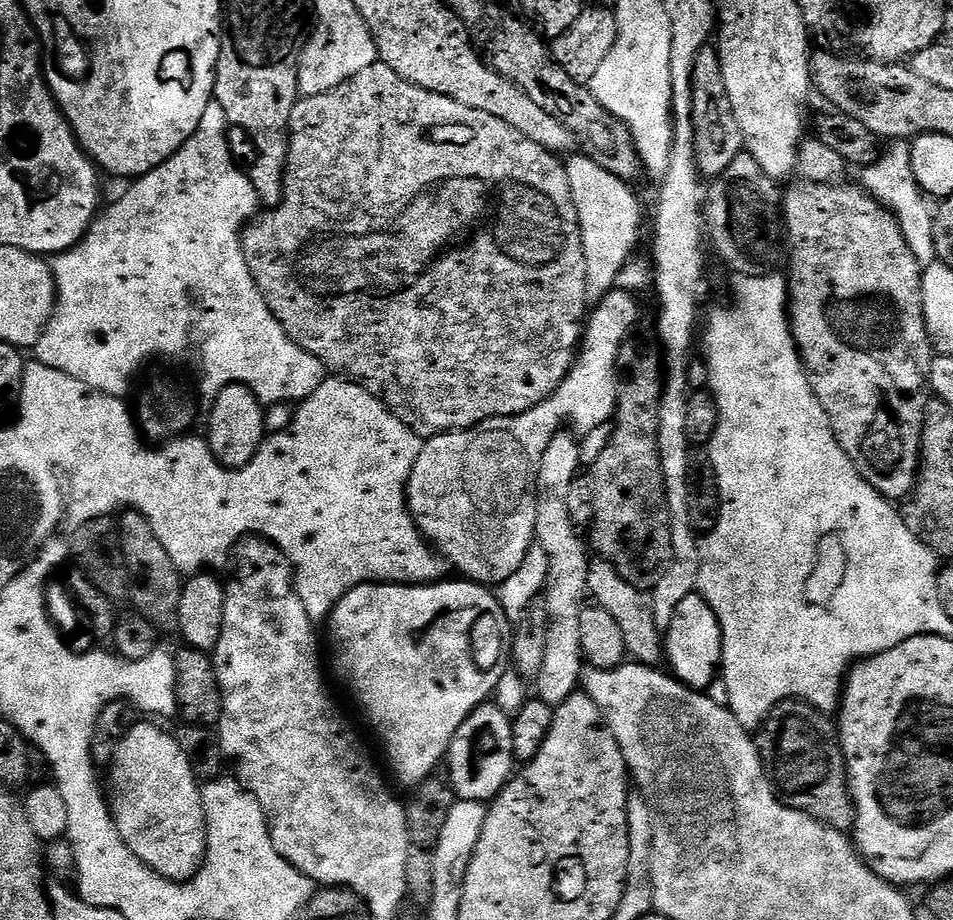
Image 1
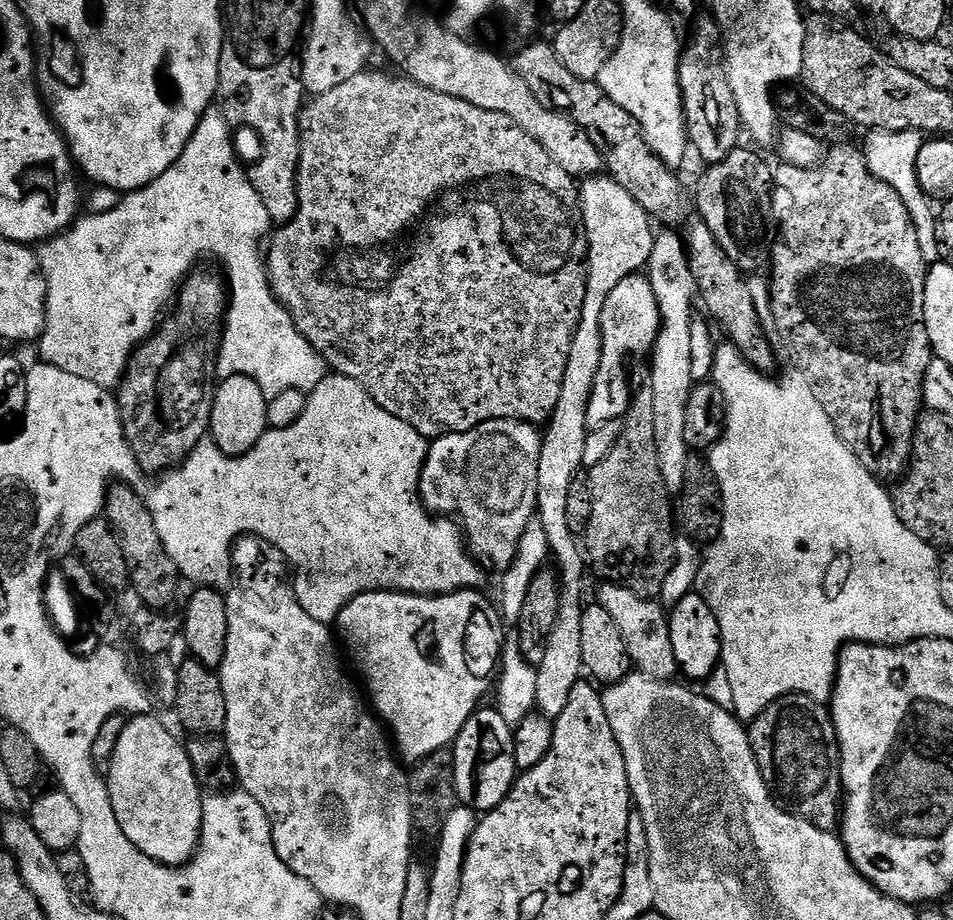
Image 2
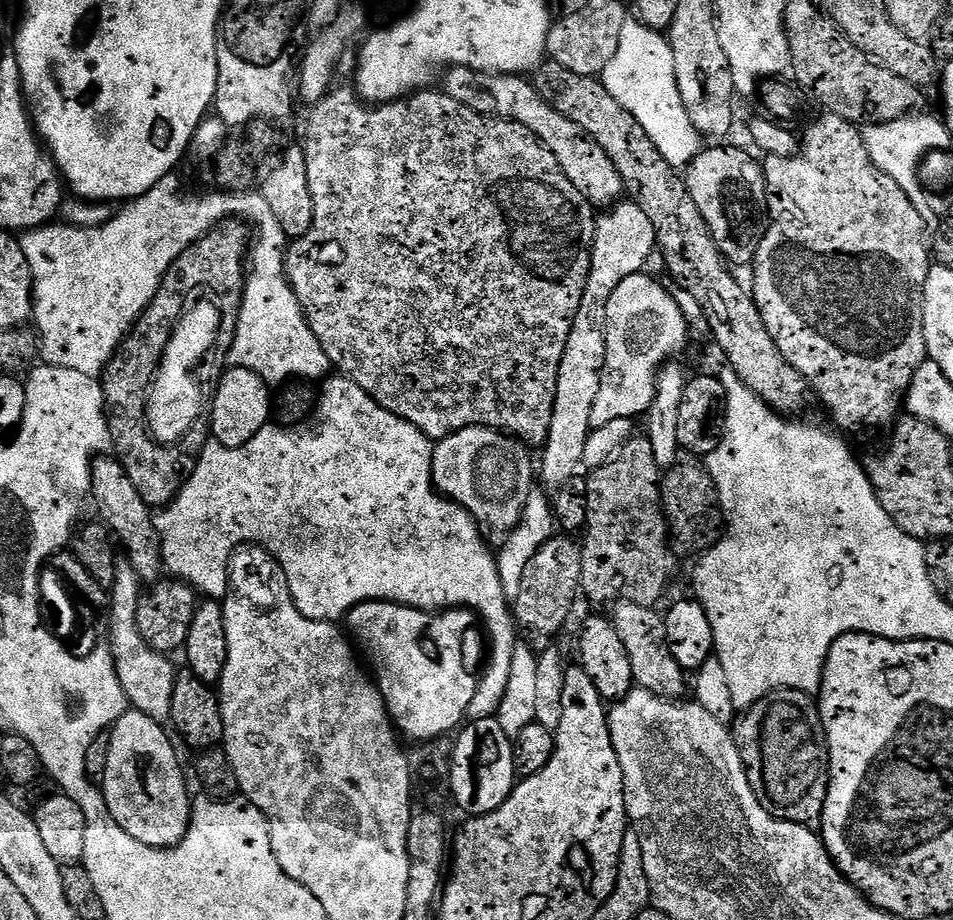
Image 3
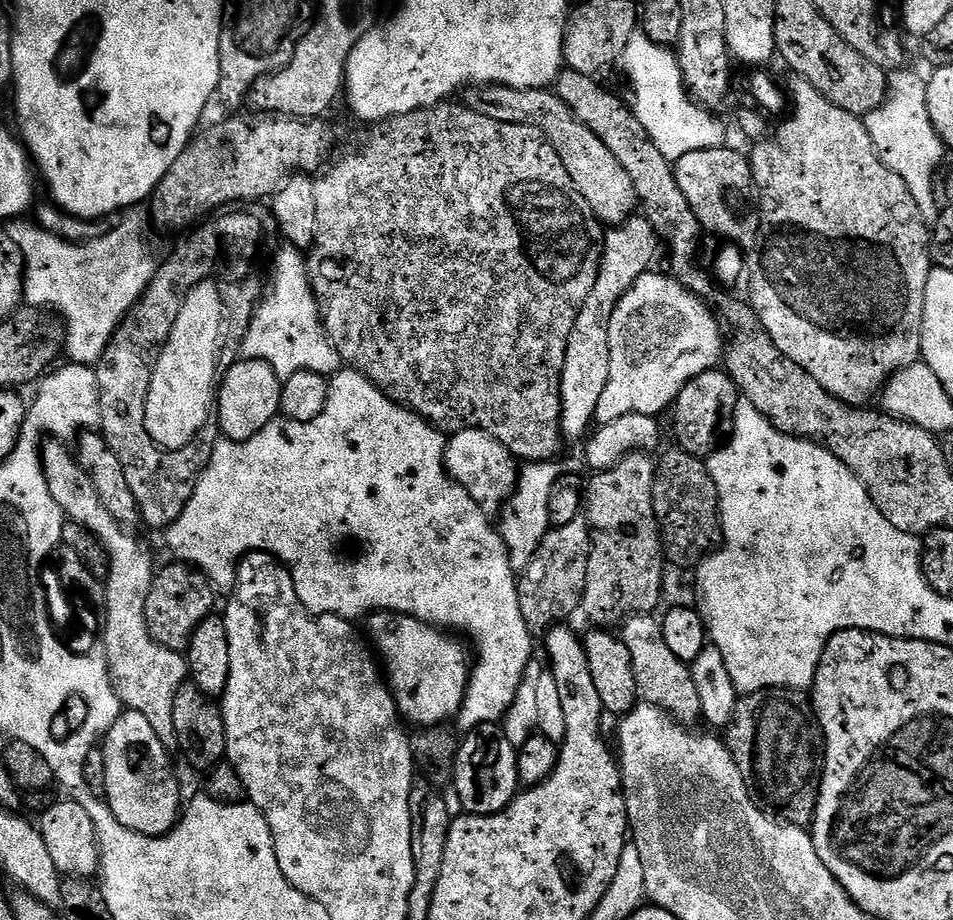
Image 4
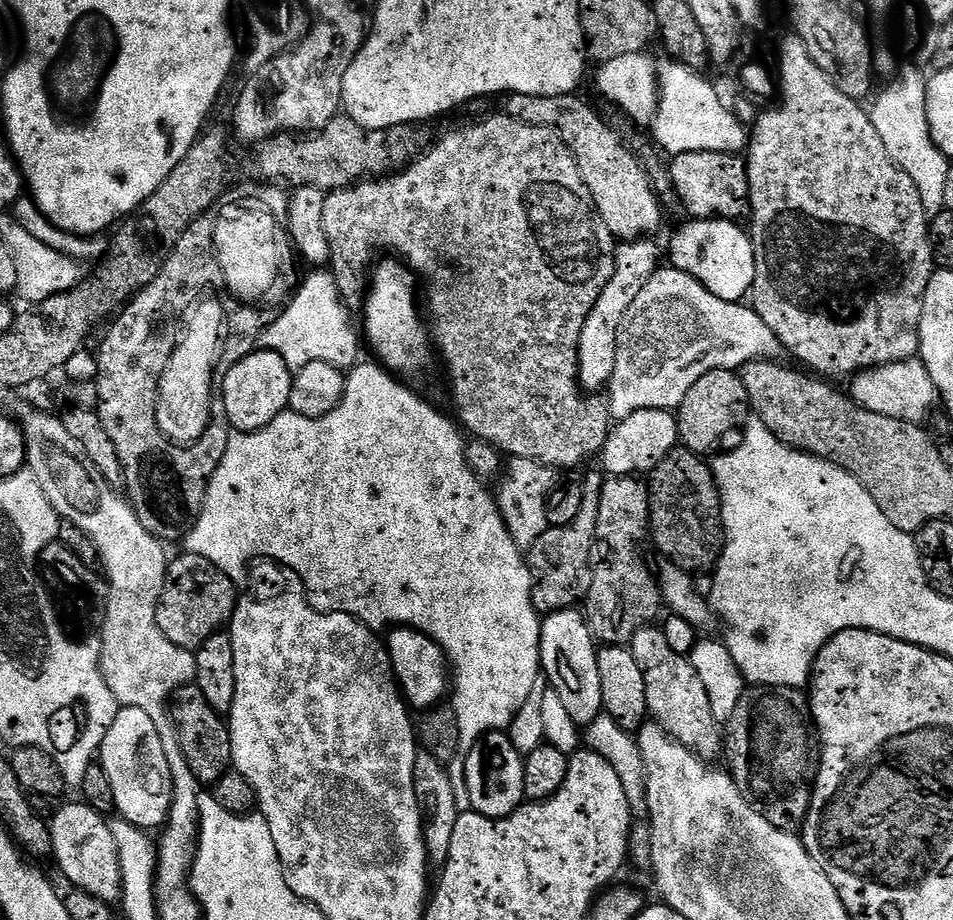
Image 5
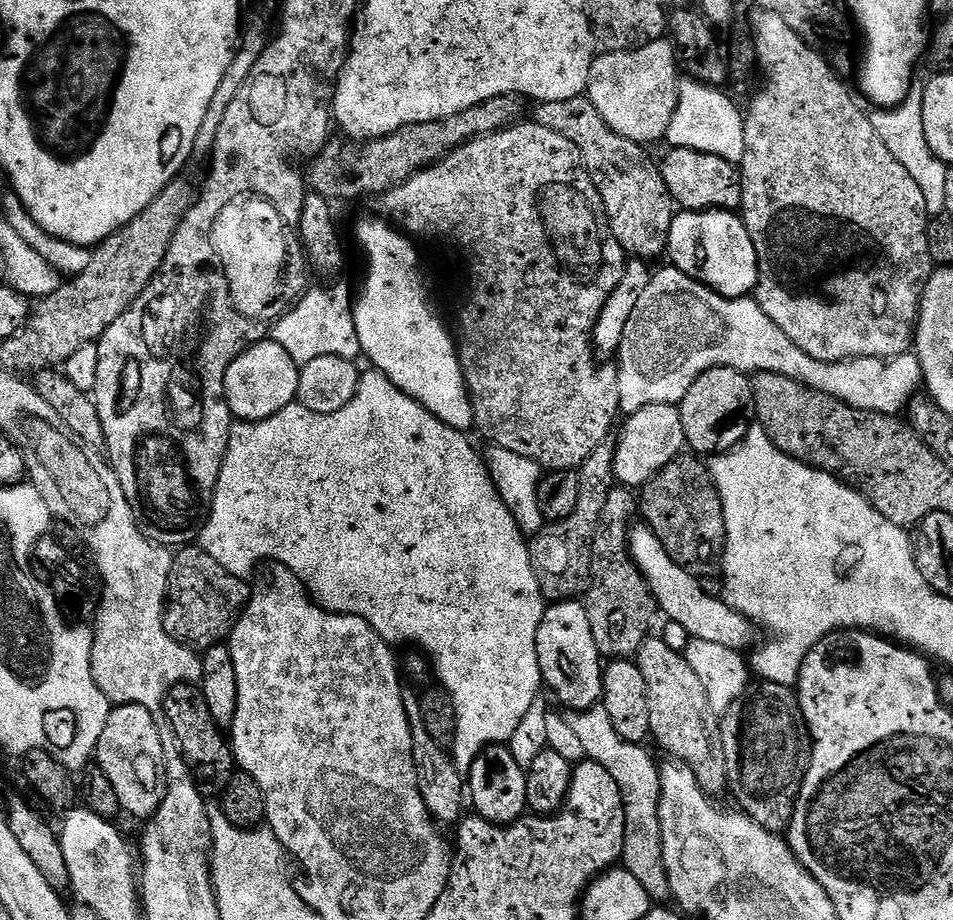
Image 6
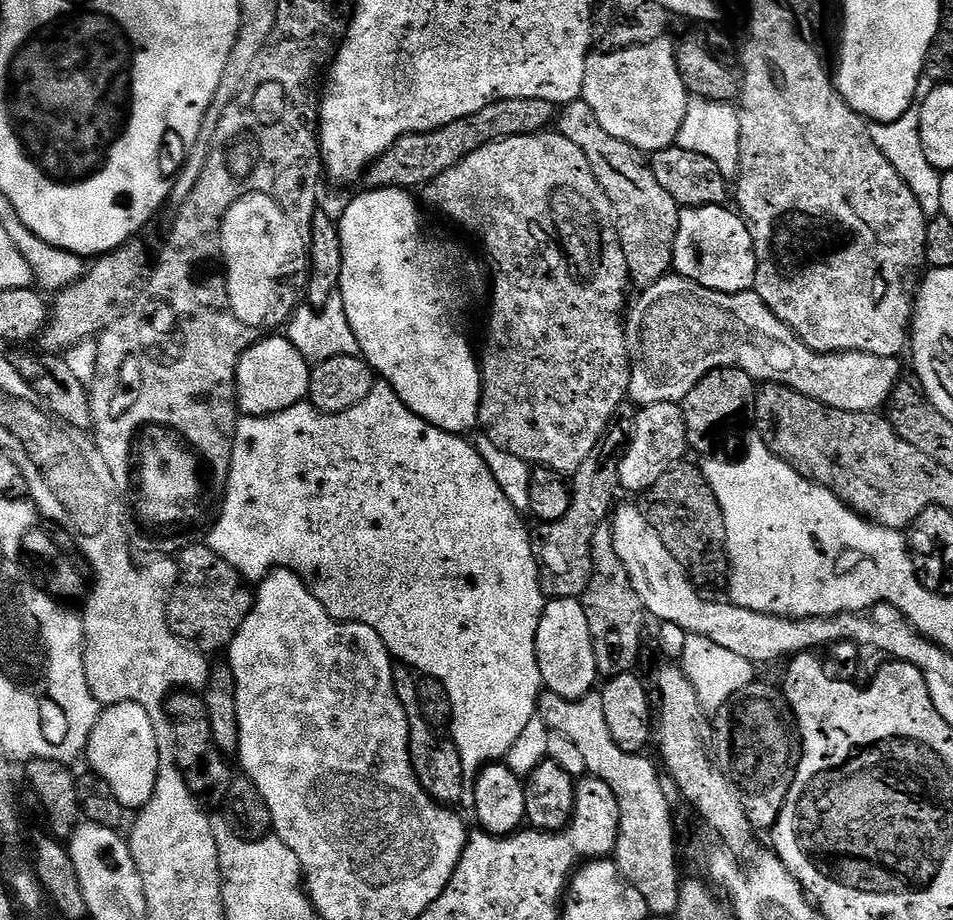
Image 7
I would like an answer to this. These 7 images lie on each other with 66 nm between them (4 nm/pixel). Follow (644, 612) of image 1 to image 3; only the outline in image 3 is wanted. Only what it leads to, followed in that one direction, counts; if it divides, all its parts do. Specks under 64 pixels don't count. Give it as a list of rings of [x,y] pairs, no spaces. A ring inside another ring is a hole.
[[[623,602],[617,603],[614,611],[616,613],[611,613],[610,619],[612,625],[618,630],[618,638],[622,638],[622,643],[626,646],[626,654],[630,654],[630,666],[635,687],[646,688],[655,696],[683,697],[686,672],[676,661],[674,654],[670,654],[664,616],[656,608]]]

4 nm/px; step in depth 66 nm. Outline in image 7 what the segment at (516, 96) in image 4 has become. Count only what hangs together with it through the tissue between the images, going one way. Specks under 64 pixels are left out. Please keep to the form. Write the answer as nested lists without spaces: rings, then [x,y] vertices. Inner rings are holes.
[[[578,99],[563,105],[559,109],[554,124],[561,136],[570,138],[570,142],[577,144],[582,150],[582,154],[586,154],[586,158],[606,194],[606,198],[610,198],[616,218],[618,238],[622,242],[622,254],[626,254],[626,266],[631,279],[635,283],[637,280],[640,286],[647,286],[669,275],[673,271],[675,236],[678,234],[682,208],[674,198],[670,198],[670,194],[666,194],[666,190],[662,190],[658,178],[654,178],[649,157],[634,146],[619,141],[618,138],[611,137],[599,125],[597,115],[594,114],[594,111],[584,99]]]

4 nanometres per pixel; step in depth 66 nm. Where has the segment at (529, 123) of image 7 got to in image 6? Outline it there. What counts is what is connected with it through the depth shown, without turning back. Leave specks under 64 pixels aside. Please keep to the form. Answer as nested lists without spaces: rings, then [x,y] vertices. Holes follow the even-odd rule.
[[[499,96],[490,98],[462,114],[450,114],[438,122],[418,122],[414,126],[402,126],[394,134],[381,140],[367,142],[348,142],[343,148],[340,144],[328,142],[311,161],[312,169],[306,172],[306,180],[311,191],[317,196],[325,196],[329,202],[336,200],[360,200],[363,196],[376,196],[396,188],[422,169],[428,168],[455,148],[461,148],[479,136],[490,132],[501,132],[513,122],[519,121],[524,112],[525,101],[518,96]]]

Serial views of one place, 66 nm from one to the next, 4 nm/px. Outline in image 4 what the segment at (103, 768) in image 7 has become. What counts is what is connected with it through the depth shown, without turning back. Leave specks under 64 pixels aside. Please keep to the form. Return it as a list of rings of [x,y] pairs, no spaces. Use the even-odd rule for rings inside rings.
[[[121,711],[107,736],[102,741],[106,766],[106,797],[109,812],[130,830],[143,836],[168,835],[182,816],[180,784],[172,769],[169,749],[154,734],[154,726],[142,718],[140,712]]]

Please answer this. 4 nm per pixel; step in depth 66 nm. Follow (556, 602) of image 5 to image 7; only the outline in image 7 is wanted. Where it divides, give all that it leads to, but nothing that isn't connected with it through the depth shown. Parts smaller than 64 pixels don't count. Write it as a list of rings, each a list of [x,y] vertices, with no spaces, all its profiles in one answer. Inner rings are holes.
[[[625,402],[620,405],[617,417],[608,425],[602,441],[602,452],[608,456],[602,457],[601,460],[599,458],[587,460],[571,477],[570,510],[554,522],[539,525],[540,533],[538,531],[535,533],[534,547],[536,564],[540,568],[540,588],[545,597],[553,600],[562,598],[575,600],[583,597],[584,591],[587,590],[592,577],[594,534],[598,526],[605,523],[617,507],[616,495],[621,495],[622,492],[617,457],[621,455],[622,449],[630,439],[637,415],[637,409],[631,403]]]

